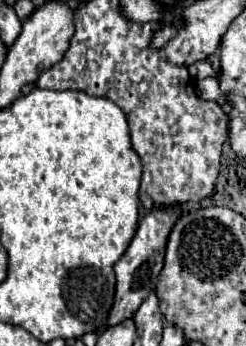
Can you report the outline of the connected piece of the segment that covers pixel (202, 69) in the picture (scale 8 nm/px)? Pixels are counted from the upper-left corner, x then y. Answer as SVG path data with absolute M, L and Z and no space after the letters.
M198 61L198 63L194 63L194 65L190 67L190 73L196 75L196 79L206 79L206 77L218 79L218 71L214 71L208 61Z

